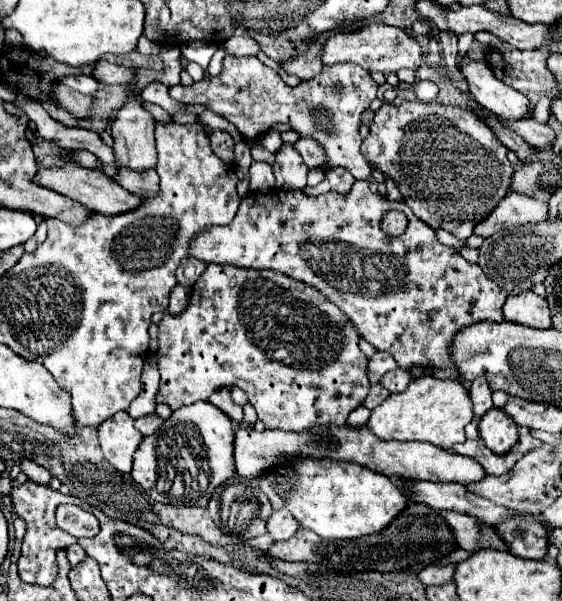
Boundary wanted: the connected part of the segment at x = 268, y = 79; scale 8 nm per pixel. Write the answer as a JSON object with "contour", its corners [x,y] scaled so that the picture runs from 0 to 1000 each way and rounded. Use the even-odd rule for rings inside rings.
{"contour":[[[404,92],[397,98],[397,118],[390,125],[375,126],[374,131],[361,131],[354,138],[343,138],[340,145],[311,141],[301,148],[301,158],[304,158],[304,165],[329,171],[329,175],[361,171],[365,178],[372,178],[375,185],[383,185],[386,191],[393,191],[407,205],[415,205],[436,231],[457,231],[457,228],[464,231],[489,205],[511,205],[521,218],[532,218],[536,228],[550,228],[550,231],[560,231],[564,238],[571,238],[571,245],[578,248],[578,258],[582,258],[578,281],[607,275],[607,278],[621,281],[632,298],[657,298],[660,295],[660,278],[649,268],[649,261],[642,258],[639,211],[642,211],[642,188],[649,181],[657,181],[660,168],[671,158],[671,138],[639,108],[628,108],[628,105],[589,108],[589,111],[578,111],[571,125],[564,125],[550,135],[536,135],[528,145],[514,145],[504,138],[504,131],[486,115],[468,108],[457,95]]]}

